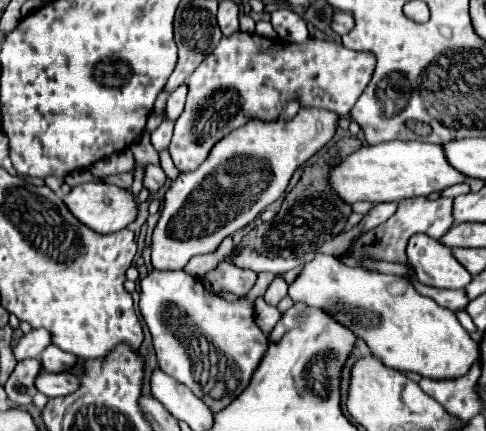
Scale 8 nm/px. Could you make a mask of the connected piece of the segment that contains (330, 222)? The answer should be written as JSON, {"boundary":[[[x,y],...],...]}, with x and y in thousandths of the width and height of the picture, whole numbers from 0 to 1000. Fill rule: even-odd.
{"boundary":[[[702,320],[693,334],[673,343],[656,357],[656,371],[648,371],[640,385],[628,385],[619,418],[607,427],[599,445],[591,445],[570,501],[558,515],[537,515],[525,524],[512,543],[504,543],[496,571],[512,571],[545,594],[582,594],[582,599],[607,599],[623,594],[632,585],[648,585],[656,566],[677,557],[681,548],[693,548],[710,510],[718,506],[722,473],[706,469],[693,445],[677,427],[677,394],[693,385],[706,367],[739,348],[747,329],[739,320]]]}

